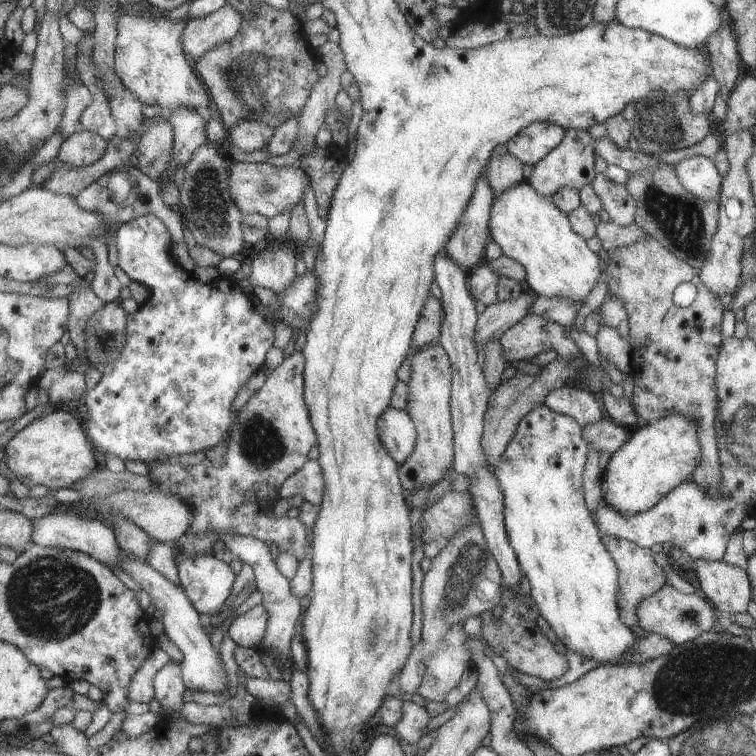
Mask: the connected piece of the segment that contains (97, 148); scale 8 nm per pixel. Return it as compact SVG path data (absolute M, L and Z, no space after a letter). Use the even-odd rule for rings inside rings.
M75 130L60 143L56 159L63 164L87 166L99 160L106 148L106 140L89 131Z

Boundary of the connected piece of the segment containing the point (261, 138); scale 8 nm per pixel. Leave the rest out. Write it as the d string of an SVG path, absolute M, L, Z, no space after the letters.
M253 118L251 122L236 122L227 131L231 144L245 152L263 148L274 133L274 129L265 122L255 122Z

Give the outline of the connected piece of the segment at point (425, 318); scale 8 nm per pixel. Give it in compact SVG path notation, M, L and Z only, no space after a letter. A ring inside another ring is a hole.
M431 296L425 298L422 314L419 314L415 324L410 350L421 350L429 344L436 344L441 328L443 307L440 299Z

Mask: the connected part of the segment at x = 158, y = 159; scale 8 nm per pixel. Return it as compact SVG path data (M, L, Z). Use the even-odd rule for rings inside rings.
M169 121L151 122L145 134L141 136L137 148L129 157L131 169L137 169L151 180L157 181L171 158L171 146L173 146L173 128Z

